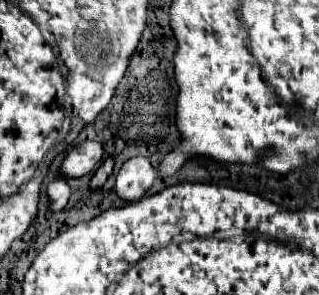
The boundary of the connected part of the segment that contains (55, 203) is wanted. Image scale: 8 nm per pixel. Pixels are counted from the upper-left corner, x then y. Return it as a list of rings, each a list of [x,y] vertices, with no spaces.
[[[53,180],[49,182],[47,186],[47,198],[49,198],[49,210],[51,212],[59,212],[67,206],[67,200],[69,200],[69,194],[71,194],[71,188],[65,180]]]

